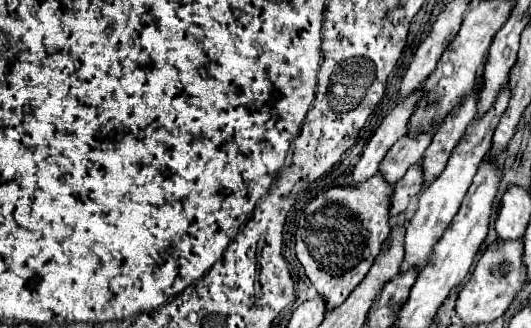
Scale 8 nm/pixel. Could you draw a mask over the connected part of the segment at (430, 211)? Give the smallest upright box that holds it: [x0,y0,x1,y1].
[401,84,511,272]

